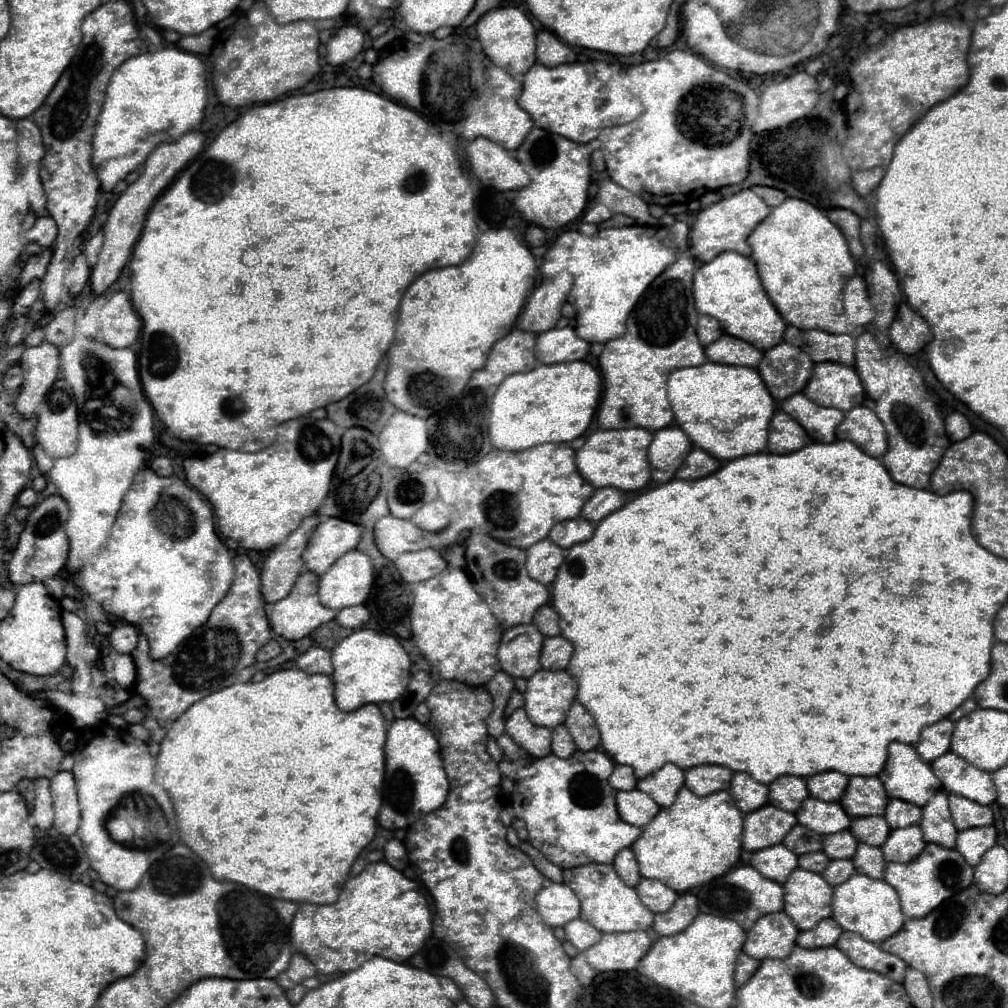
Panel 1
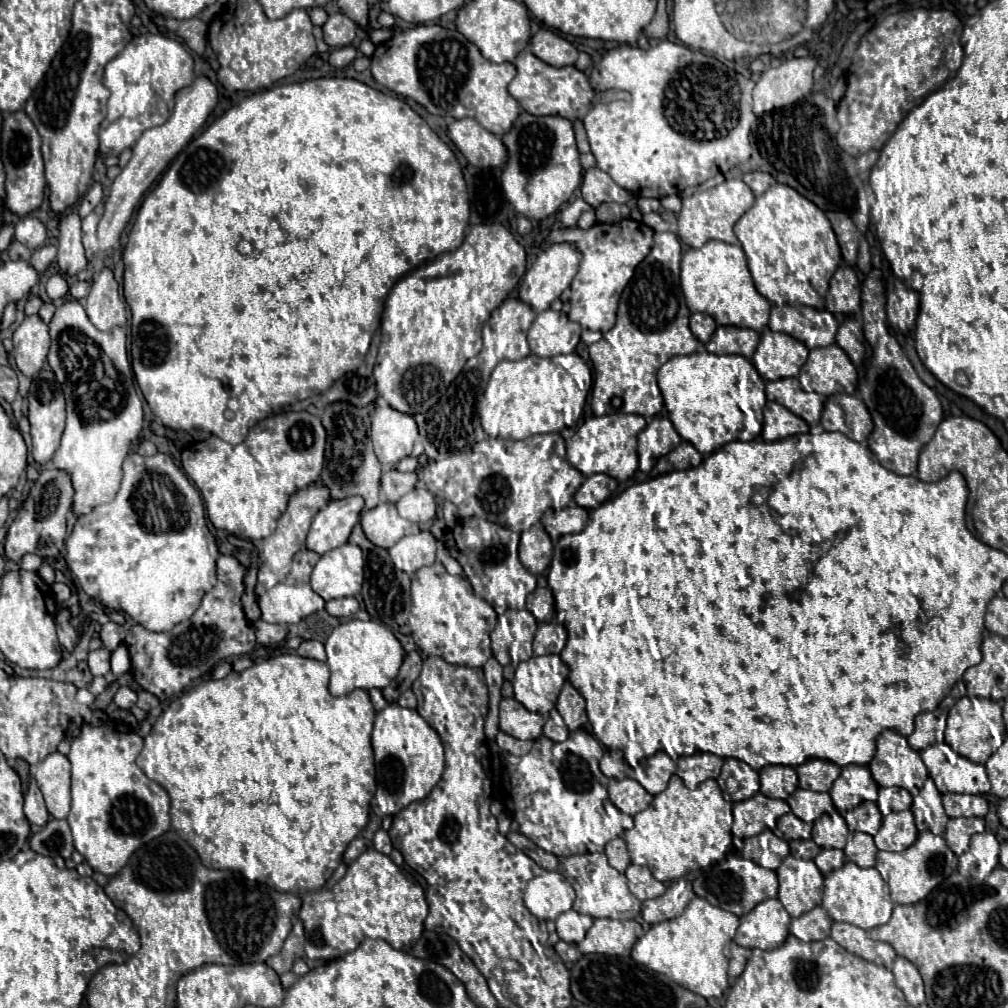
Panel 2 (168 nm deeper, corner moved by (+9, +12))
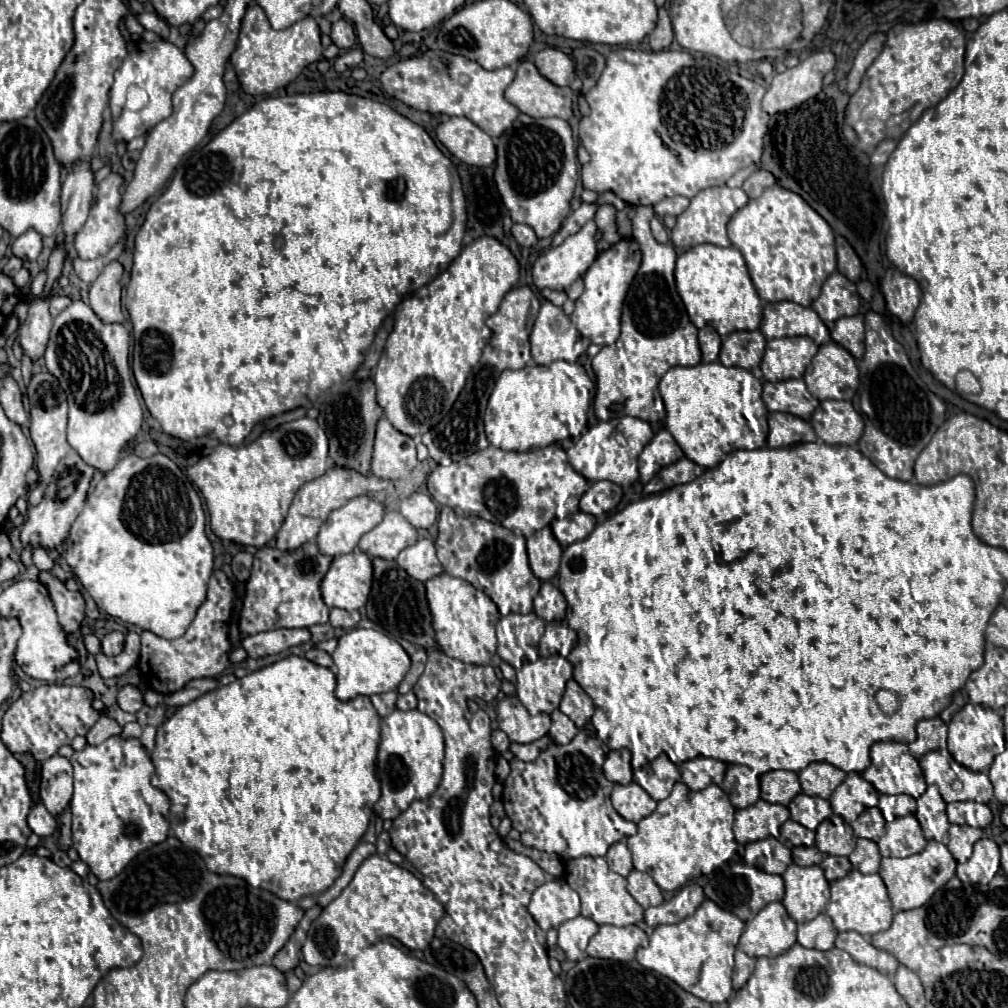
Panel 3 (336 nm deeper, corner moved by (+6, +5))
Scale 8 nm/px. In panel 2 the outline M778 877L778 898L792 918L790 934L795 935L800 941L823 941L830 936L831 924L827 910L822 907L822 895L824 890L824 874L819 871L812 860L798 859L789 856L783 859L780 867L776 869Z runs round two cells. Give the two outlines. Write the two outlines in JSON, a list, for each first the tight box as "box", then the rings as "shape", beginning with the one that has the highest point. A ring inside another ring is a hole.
[{"box":[776,856,824,918],"shape":[[[789,856],[776,869],[778,877],[778,898],[791,918],[822,906],[824,874],[812,860]]]},{"box":[790,906,834,941],"shape":[[[822,906],[814,907],[812,911],[801,917],[792,918],[790,934],[795,935],[800,941],[823,941],[830,936],[832,923],[834,922],[829,917],[827,910]]]}]

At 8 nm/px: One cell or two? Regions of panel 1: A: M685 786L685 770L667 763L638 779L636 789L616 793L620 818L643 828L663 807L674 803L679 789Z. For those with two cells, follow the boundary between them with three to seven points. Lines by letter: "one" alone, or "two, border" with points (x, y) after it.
A: two, border (636, 788), (646, 792), (661, 807)

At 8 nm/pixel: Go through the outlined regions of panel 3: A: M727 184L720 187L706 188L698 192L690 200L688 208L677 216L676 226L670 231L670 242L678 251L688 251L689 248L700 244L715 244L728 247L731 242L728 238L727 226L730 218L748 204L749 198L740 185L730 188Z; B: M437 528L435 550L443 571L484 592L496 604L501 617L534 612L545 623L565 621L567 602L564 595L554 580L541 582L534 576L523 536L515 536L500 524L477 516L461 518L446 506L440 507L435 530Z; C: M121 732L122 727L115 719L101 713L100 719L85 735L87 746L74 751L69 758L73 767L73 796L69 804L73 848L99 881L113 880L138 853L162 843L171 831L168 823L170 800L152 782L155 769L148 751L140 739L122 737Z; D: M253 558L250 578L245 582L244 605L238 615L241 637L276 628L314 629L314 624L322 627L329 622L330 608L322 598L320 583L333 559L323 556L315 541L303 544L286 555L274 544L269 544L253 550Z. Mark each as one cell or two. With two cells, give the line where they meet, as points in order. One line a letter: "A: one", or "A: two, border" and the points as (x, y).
A: one
B: two, border (541, 582), (532, 601), (533, 611)
C: two, border (120, 735), (111, 735), (96, 744), (88, 743)
D: one

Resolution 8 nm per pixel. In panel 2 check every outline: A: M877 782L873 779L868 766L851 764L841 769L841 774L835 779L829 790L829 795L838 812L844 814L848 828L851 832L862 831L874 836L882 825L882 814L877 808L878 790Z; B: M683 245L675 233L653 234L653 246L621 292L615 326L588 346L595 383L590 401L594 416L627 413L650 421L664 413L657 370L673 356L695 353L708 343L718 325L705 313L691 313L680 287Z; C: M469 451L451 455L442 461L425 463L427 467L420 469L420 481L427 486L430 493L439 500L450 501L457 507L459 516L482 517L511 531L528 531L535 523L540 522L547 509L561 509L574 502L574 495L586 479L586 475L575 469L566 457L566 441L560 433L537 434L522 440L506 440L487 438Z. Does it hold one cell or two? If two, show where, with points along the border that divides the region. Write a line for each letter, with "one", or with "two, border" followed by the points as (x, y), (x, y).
A: two, border (875, 802), (865, 800), (843, 813)
B: two, border (692, 313), (689, 318), (689, 328), (701, 346)
C: one

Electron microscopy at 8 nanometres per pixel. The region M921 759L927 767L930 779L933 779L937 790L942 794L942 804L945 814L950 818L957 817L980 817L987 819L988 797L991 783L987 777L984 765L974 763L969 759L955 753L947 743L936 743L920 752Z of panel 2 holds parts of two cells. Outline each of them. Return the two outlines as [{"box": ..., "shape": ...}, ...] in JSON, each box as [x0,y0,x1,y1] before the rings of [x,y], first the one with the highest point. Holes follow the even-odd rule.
[{"box":[920,743,991,796],"shape":[[[936,743],[920,752],[930,779],[944,793],[989,796],[991,783],[984,765],[955,753],[947,743]]]},{"box":[942,794,989,819],"shape":[[[942,794],[942,804],[945,809],[945,814],[950,818],[980,817],[987,819],[989,807],[987,807],[987,801],[985,800],[988,800],[988,797],[983,795]]]}]

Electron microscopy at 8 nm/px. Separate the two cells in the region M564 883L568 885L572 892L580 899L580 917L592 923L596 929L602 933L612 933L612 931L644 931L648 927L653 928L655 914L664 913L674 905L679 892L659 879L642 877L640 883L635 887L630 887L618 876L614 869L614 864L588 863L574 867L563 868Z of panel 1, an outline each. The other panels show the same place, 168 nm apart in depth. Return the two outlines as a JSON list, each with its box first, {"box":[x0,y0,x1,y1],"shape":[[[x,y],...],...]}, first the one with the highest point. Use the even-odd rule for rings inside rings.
[{"box":[563,863,655,933],"shape":[[[588,863],[563,868],[564,883],[580,899],[580,917],[602,933],[653,928],[655,914],[642,903],[635,887],[618,876],[614,864]]]},{"box":[636,877,679,914],"shape":[[[642,877],[636,891],[644,905],[654,914],[664,913],[674,905],[679,892],[659,879]]]}]

